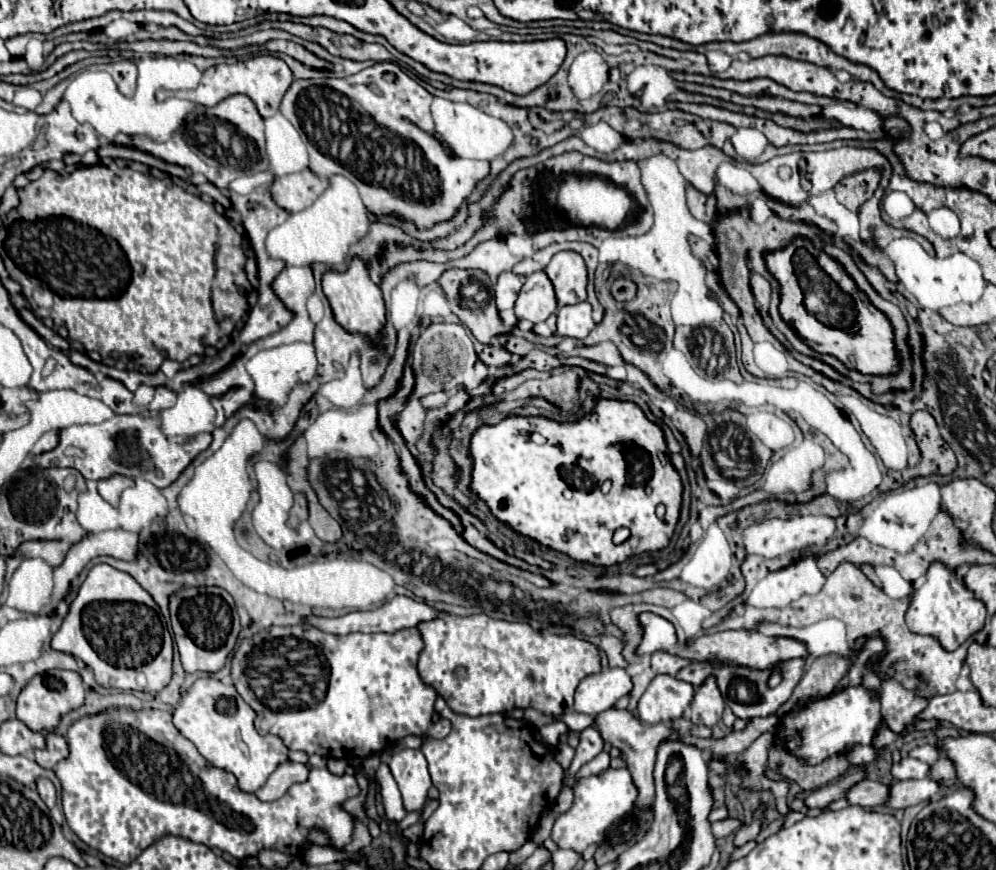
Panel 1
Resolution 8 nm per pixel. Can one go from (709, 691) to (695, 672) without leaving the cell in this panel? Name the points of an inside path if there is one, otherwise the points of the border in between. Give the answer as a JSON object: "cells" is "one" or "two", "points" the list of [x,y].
{"cells":"two","points":[[695,688],[699,687],[699,684],[702,684],[703,680],[707,679],[707,676],[713,675],[717,679],[717,684],[720,688],[726,707]]}

